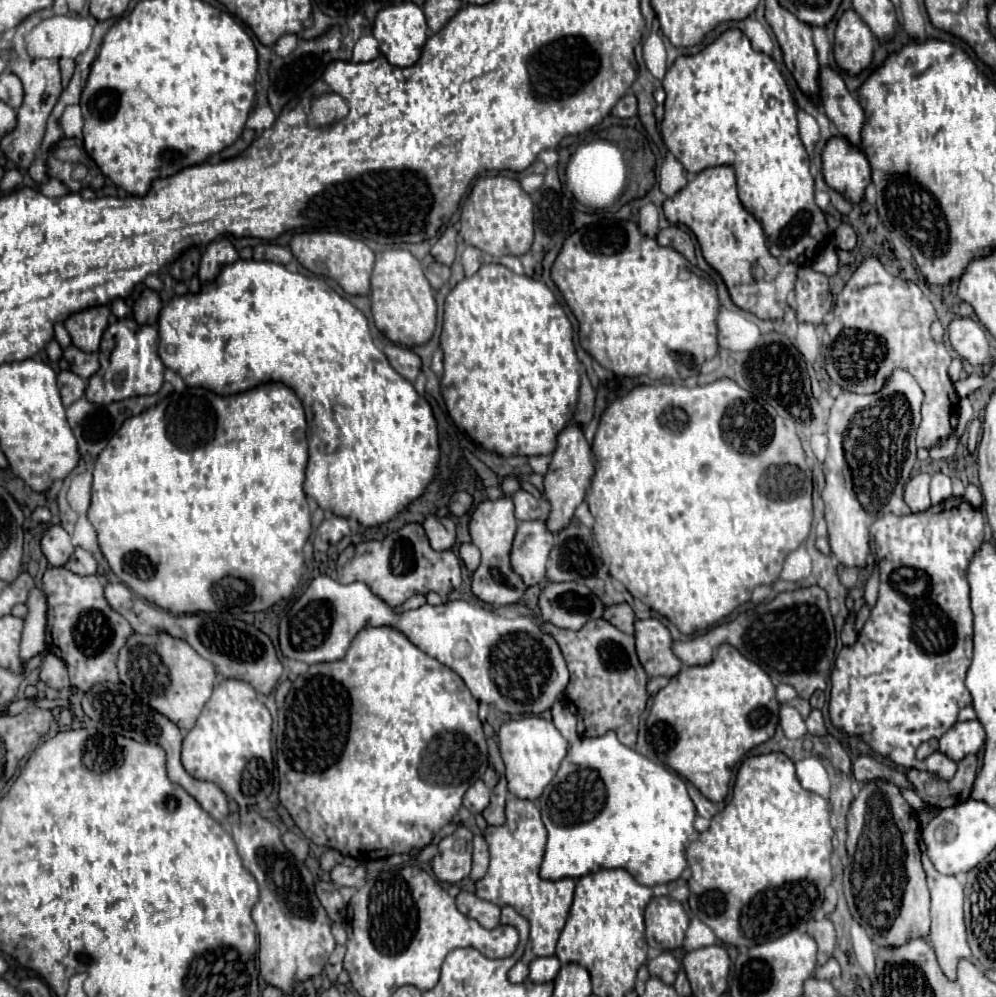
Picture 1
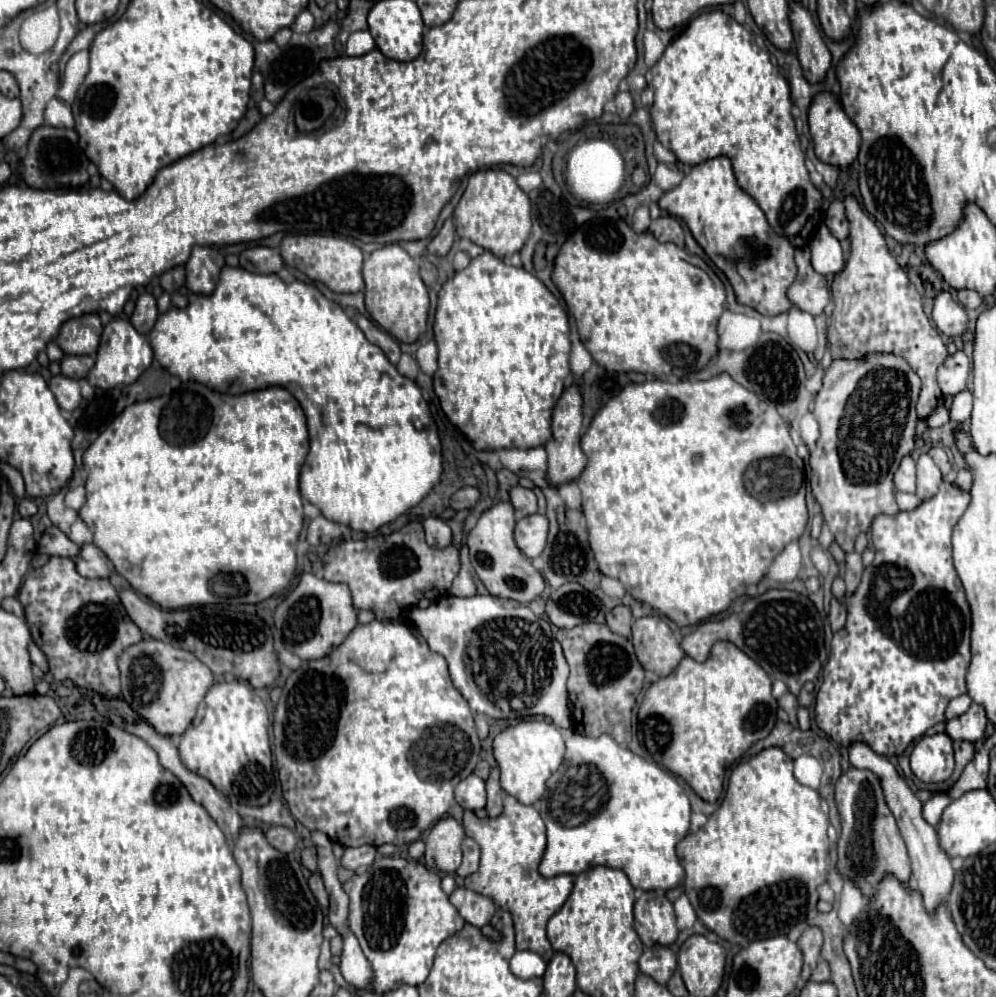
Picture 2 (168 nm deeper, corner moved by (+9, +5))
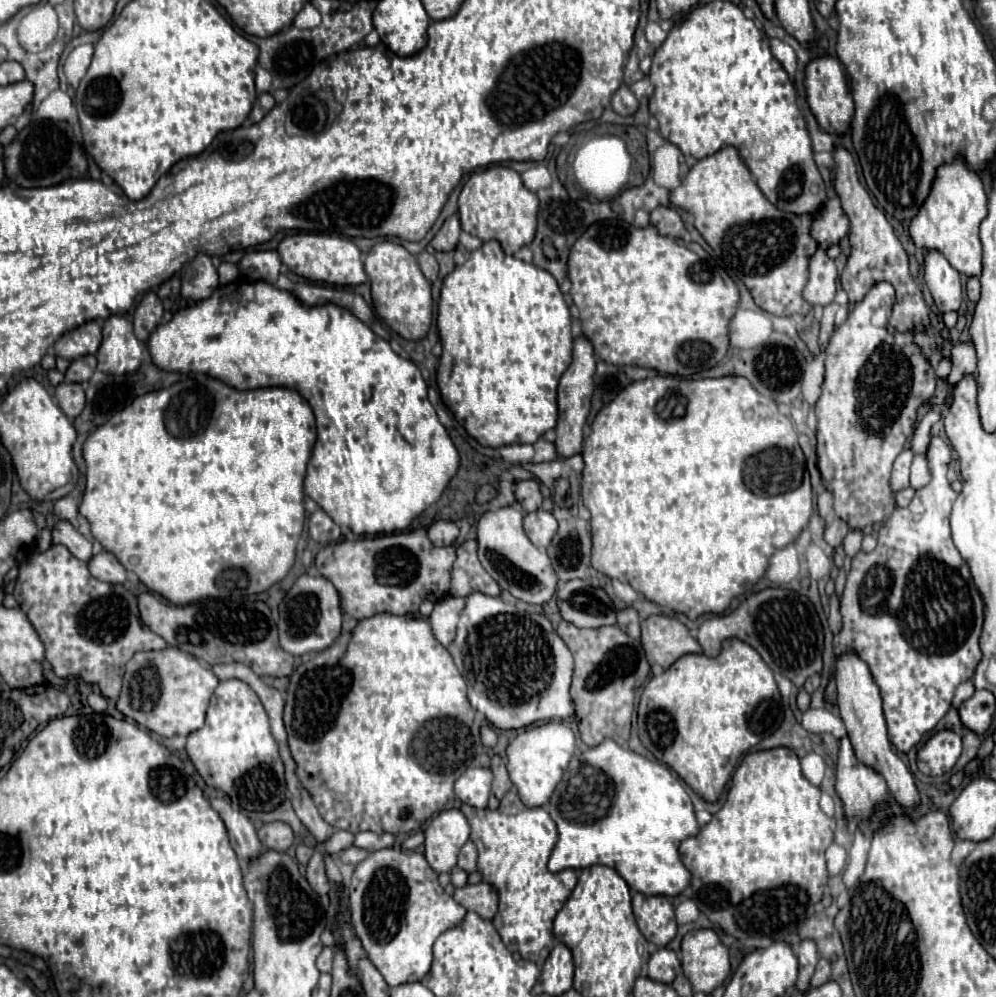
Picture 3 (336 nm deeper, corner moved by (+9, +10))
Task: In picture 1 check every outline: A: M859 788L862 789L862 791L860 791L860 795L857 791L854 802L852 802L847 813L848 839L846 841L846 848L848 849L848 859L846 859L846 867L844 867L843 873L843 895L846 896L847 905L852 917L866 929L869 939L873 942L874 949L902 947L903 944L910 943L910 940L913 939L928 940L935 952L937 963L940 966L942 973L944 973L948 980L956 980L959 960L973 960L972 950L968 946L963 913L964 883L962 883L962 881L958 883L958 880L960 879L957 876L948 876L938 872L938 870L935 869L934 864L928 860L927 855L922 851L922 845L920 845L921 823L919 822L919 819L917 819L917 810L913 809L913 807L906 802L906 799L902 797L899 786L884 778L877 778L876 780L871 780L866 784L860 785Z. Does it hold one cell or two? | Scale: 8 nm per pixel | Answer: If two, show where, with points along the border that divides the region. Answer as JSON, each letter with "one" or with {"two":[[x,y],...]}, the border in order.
{"A":{"two":[[922,851],[920,860],[926,876],[927,889],[930,893],[930,930],[928,939]]}}

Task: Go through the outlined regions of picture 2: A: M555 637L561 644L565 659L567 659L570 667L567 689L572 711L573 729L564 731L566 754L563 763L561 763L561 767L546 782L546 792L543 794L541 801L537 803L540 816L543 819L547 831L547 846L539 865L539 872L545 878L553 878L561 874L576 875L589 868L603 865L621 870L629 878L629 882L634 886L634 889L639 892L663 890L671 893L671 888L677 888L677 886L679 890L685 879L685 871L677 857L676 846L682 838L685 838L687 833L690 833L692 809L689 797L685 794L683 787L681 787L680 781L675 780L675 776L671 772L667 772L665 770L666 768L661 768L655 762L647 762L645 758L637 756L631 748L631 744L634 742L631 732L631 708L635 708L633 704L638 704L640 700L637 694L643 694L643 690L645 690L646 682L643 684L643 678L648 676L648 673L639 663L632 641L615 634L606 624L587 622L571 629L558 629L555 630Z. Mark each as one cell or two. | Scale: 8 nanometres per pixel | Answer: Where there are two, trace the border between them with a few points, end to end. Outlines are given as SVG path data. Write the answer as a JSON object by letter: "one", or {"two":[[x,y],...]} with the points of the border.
{"A":{"two":[[572,729],[582,735],[593,737],[601,733],[608,733],[620,744],[630,746]]}}

